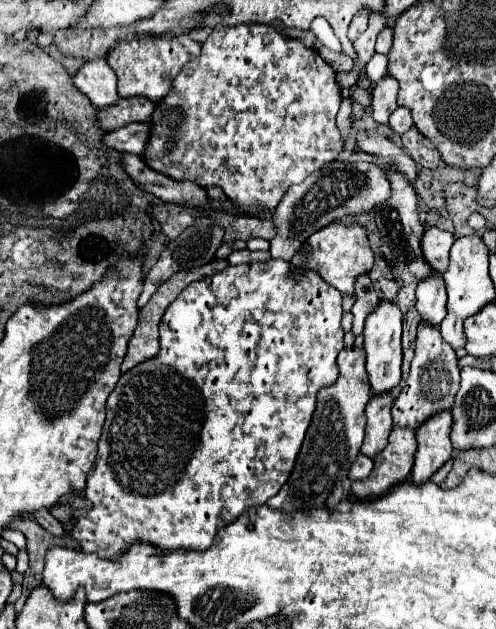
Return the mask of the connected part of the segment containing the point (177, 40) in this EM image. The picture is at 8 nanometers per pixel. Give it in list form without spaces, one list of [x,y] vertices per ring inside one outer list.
[[[163,34],[163,36],[141,36],[133,40],[121,40],[107,54],[109,66],[117,74],[117,94],[121,98],[145,96],[159,102],[171,90],[173,78],[179,70],[201,54],[201,44],[193,42],[189,34]]]

